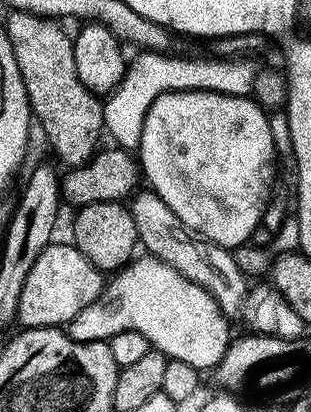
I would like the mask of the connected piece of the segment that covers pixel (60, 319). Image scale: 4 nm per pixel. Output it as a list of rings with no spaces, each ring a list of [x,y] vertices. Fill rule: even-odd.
[[[71,243],[48,245],[42,251],[42,255],[38,255],[38,259],[34,259],[34,267],[30,267],[30,275],[26,275],[26,284],[22,286],[22,299],[18,303],[18,311],[16,312],[19,324],[26,329],[64,327],[84,307],[90,306],[90,303],[99,299],[105,286],[105,274],[96,269],[94,263],[90,263],[90,259],[86,259],[86,255],[82,255],[82,251],[78,251],[75,245]]]

